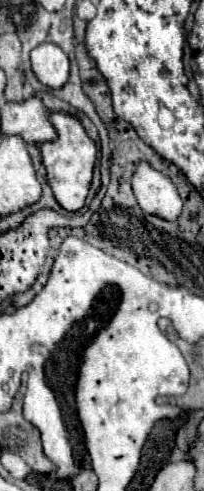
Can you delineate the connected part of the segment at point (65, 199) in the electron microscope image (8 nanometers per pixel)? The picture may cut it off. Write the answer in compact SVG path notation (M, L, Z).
M51 113L49 121L55 127L59 137L55 141L43 143L39 147L41 157L43 157L43 167L47 171L47 181L49 181L49 187L53 189L57 203L65 211L79 211L85 205L85 197L89 193L93 165L97 159L97 149L95 149L95 143L85 133L83 125L75 117L71 117L67 113Z

